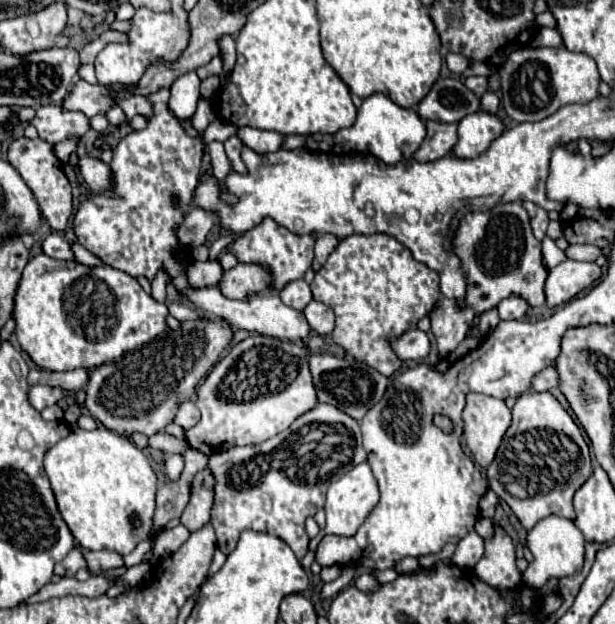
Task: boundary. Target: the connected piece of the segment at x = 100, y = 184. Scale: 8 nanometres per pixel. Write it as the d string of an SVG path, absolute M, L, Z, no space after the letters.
M79 157L77 169L79 169L81 177L85 179L85 183L89 185L89 189L109 195L109 189L111 189L111 169L109 169L109 165L105 165L99 159Z

